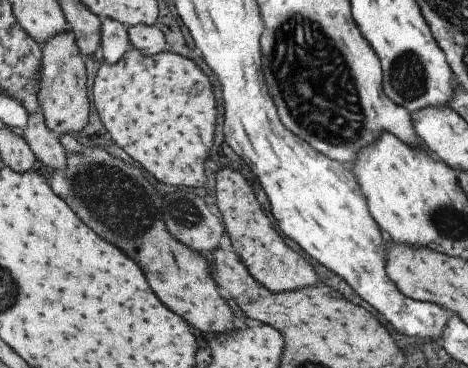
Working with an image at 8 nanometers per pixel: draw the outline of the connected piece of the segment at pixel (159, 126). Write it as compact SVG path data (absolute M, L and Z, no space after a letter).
M131 46L118 62L103 62L100 65L93 80L92 100L106 132L116 146L134 160L134 164L142 166L158 182L186 188L203 186L204 163L212 146L216 106L210 80L198 70L192 60L166 51L145 57Z

